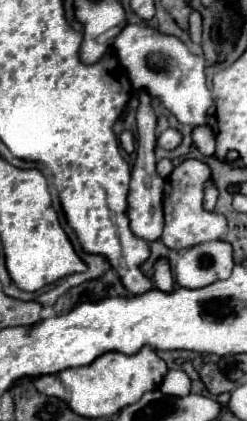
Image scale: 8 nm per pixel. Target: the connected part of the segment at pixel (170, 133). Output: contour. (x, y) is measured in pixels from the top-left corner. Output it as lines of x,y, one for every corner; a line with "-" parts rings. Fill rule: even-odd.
168,128
157,138
157,146
162,146
166,150
178,148
182,142
182,134
174,128

